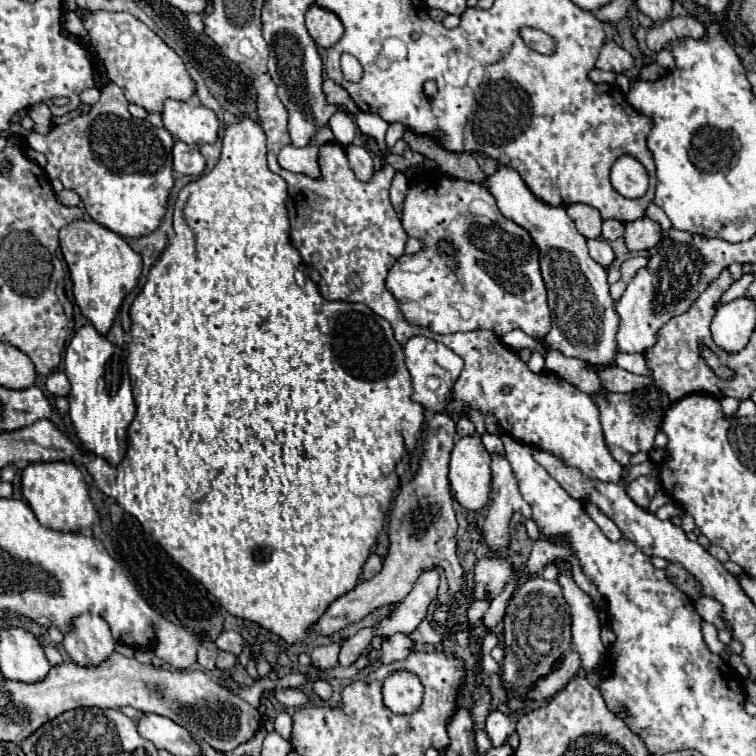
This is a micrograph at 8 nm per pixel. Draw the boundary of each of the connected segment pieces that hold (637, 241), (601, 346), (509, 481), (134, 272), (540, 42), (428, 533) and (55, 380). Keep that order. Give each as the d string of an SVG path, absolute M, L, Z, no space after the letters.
M642 216L642 218L626 224L624 240L626 240L626 246L634 252L650 250L662 240L662 228L658 222L650 220L648 216Z
M498 166L494 174L486 176L484 186L492 192L496 198L496 204L500 212L506 218L512 218L516 224L524 226L538 250L540 250L540 266L542 276L548 288L550 298L550 310L552 310L552 330L546 334L544 342L530 340L522 330L514 330L502 336L502 342L514 350L520 352L522 348L528 348L532 352L546 352L546 348L558 350L564 356L580 358L592 364L610 364L616 356L616 310L614 302L608 292L606 282L606 270L590 258L586 238L576 230L574 222L568 218L564 206L550 206L542 200L538 200L526 182L520 178L520 174L510 166Z
M492 454L492 504L484 522L484 540L490 548L502 550L508 546L508 522L514 512L532 518L531 507L518 492L510 462L502 454Z
M76 220L64 226L59 233L59 242L74 282L76 304L88 322L92 322L100 334L106 334L118 314L124 296L128 296L138 284L142 274L140 254L136 254L120 234L94 220Z
M524 26L524 28L520 28L520 36L532 50L536 50L540 54L552 54L554 52L554 40L548 34L544 34L542 30L534 30L534 28Z
M446 412L436 414L428 422L428 436L424 442L420 468L416 476L400 488L400 494L396 498L390 516L390 550L388 556L384 558L382 572L368 582L360 582L352 592L334 600L328 606L328 610L318 618L318 622L312 624L312 630L316 630L322 636L332 636L344 630L346 626L360 622L380 606L388 606L404 600L406 594L412 590L414 582L418 580L418 576L432 566L444 568L452 598L460 594L462 568L456 556L456 538L454 538L458 522L454 516L452 494L448 484L448 460L454 448L454 436L456 436L456 422Z
M56 370L56 372L48 374L46 390L54 396L68 396L70 394L70 382L68 382L66 374L62 370Z

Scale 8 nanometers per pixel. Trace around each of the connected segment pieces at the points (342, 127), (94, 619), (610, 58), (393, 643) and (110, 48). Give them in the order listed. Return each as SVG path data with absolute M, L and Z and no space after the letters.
M337 111L329 121L329 126L334 134L334 141L342 147L346 147L354 140L356 130L351 115Z
M84 614L74 620L74 626L68 634L64 634L64 650L78 666L100 666L114 652L114 638L110 634L108 624L94 614Z
M606 42L596 60L596 68L606 70L606 72L616 72L616 74L626 72L632 66L634 66L634 58L624 48L620 48L616 42Z
M392 634L388 636L380 650L370 648L368 650L368 664L390 664L396 660L404 660L410 656L414 648L414 642L410 640L408 634Z
M96 12L84 18L88 44L104 62L108 78L118 84L128 102L134 102L148 112L162 112L164 100L190 100L196 94L196 82L188 76L182 58L144 22L126 12Z

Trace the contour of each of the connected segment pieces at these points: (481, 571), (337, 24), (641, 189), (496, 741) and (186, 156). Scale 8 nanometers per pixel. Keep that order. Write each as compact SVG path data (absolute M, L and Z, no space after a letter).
M480 558L474 566L474 594L468 602L496 598L512 576L514 568L506 558Z
M312 4L308 8L306 26L308 26L308 32L312 34L312 38L316 40L316 44L322 48L336 44L344 34L344 26L342 26L340 18L334 12L330 12L318 4Z
M620 156L612 166L612 186L624 198L640 198L648 190L646 168L632 156Z
M492 712L486 720L486 734L492 746L502 746L510 734L516 732L516 720L504 712Z
M186 142L174 144L174 172L178 174L202 174L206 168L206 160L200 154L198 146L190 146Z

